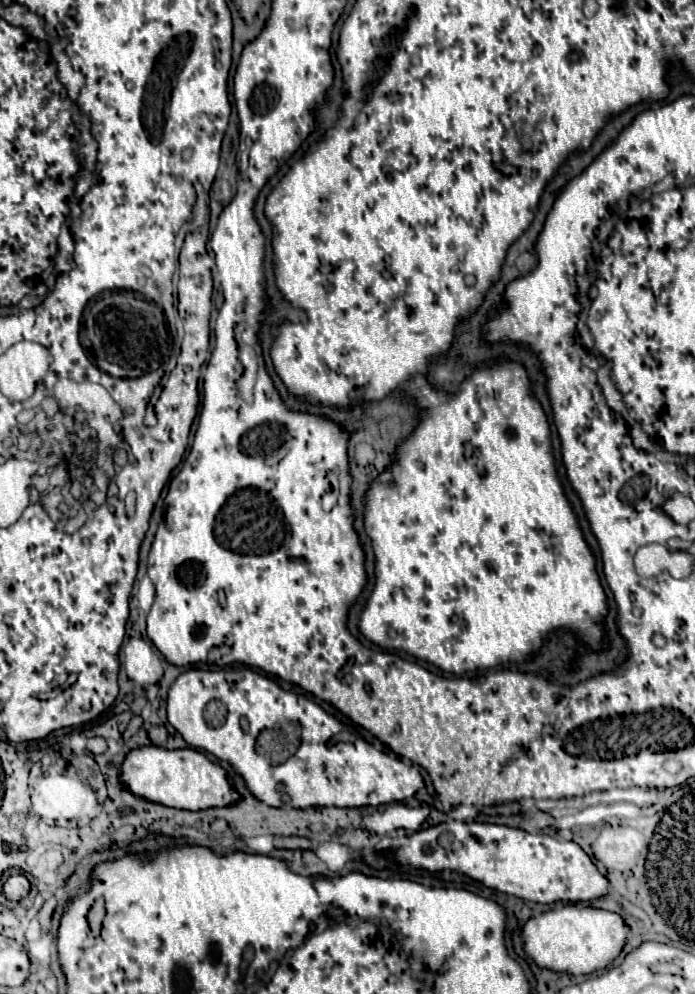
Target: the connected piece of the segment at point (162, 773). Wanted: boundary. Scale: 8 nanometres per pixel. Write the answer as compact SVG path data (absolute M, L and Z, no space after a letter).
M156 746L134 748L122 764L122 782L138 796L144 796L152 802L160 802L164 806L184 810L232 806L242 800L234 784L228 780L226 770L194 748L186 750L166 750Z

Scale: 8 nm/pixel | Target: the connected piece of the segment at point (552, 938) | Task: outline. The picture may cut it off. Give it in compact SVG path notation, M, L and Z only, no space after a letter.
M568 904L540 916L534 916L524 926L524 950L542 968L568 974L590 974L606 968L622 950L628 926L624 920L606 910L596 910L582 904Z

